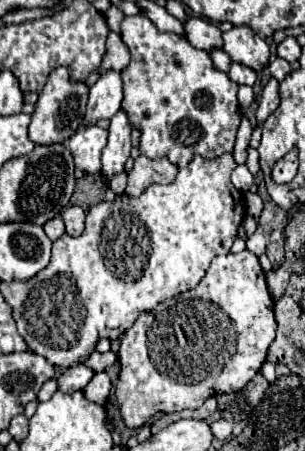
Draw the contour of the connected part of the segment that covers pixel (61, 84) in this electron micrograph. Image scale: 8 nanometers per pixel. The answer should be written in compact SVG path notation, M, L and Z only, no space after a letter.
M66 66L52 70L46 86L38 96L36 110L32 114L32 122L28 130L30 140L34 144L54 144L54 142L68 140L70 134L74 134L80 128L86 112L86 104L88 104L88 86L84 82L70 80L70 68Z

